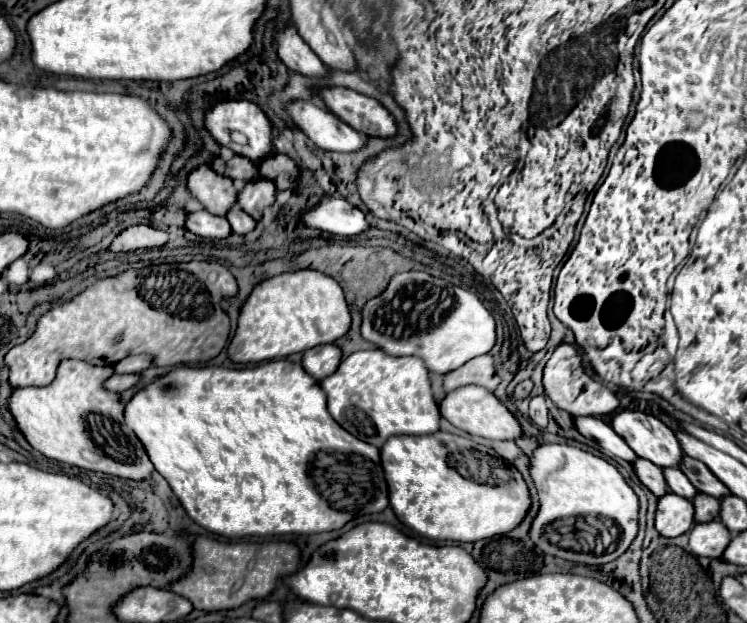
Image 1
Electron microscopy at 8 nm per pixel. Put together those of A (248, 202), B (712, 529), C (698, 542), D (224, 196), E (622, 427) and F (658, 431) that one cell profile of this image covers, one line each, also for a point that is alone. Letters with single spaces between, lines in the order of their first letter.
A
B C
D
E F

